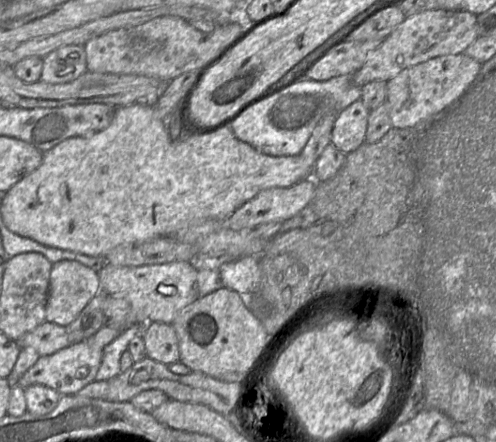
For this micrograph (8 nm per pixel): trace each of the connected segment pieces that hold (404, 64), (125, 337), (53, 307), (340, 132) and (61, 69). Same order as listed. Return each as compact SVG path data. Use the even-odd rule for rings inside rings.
M436 8L412 15L382 41L363 66L352 74L352 81L361 87L375 80L389 81L402 70L431 58L463 53L477 38L477 16L468 11Z
M130 326L102 350L102 361L96 374L95 381L108 381L121 372L120 359L128 350L129 342L136 336L142 336L145 326Z
M75 260L54 263L50 274L46 321L67 327L99 292L98 272Z
M361 99L338 113L331 133L331 143L345 154L365 142L370 110Z
M66 45L43 58L41 81L51 84L67 83L86 71L86 52L83 45Z

